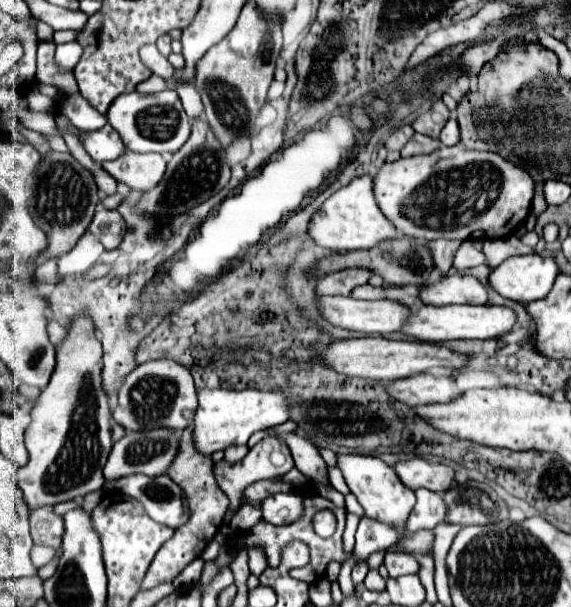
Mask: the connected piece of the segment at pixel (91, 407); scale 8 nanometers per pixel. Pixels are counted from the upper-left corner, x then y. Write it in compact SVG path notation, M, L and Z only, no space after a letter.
M79 310L73 316L67 334L55 350L55 372L31 410L31 424L25 432L29 462L17 472L19 488L31 508L83 498L89 492L101 490L105 484L103 466L113 446L109 396L101 380L103 350L87 310Z

